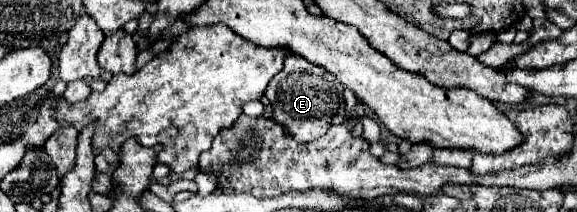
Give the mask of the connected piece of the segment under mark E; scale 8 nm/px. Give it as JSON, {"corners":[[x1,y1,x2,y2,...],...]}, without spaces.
{"corners":[[288,54,282,72,270,80,264,96,274,108,274,120,284,124,294,140,312,142,326,134,330,128,330,114,344,106,342,90,342,84,338,84,338,80,334,80,324,68,308,64,308,60,302,60,300,56]]}

